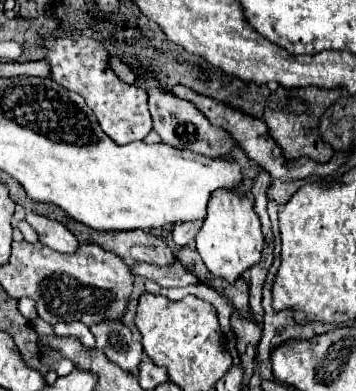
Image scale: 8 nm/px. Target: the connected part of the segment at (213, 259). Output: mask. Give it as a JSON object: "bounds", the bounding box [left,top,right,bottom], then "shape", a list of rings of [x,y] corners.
{"bounds":[172,188,264,282],"shape":[[[236,188],[216,190],[210,196],[206,220],[176,224],[172,230],[172,238],[176,246],[188,246],[194,240],[194,236],[196,236],[196,250],[200,252],[206,268],[214,276],[234,282],[246,268],[254,266],[262,254],[264,236],[260,230],[260,218],[254,212],[254,198],[244,190],[236,192]]]}

